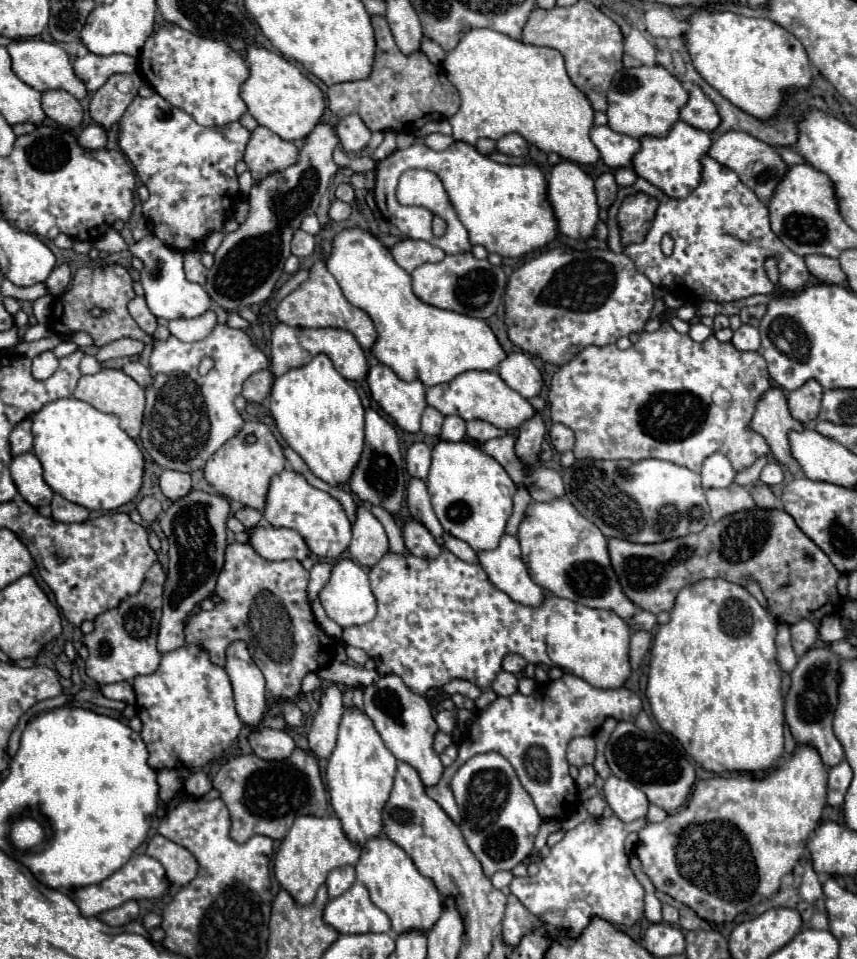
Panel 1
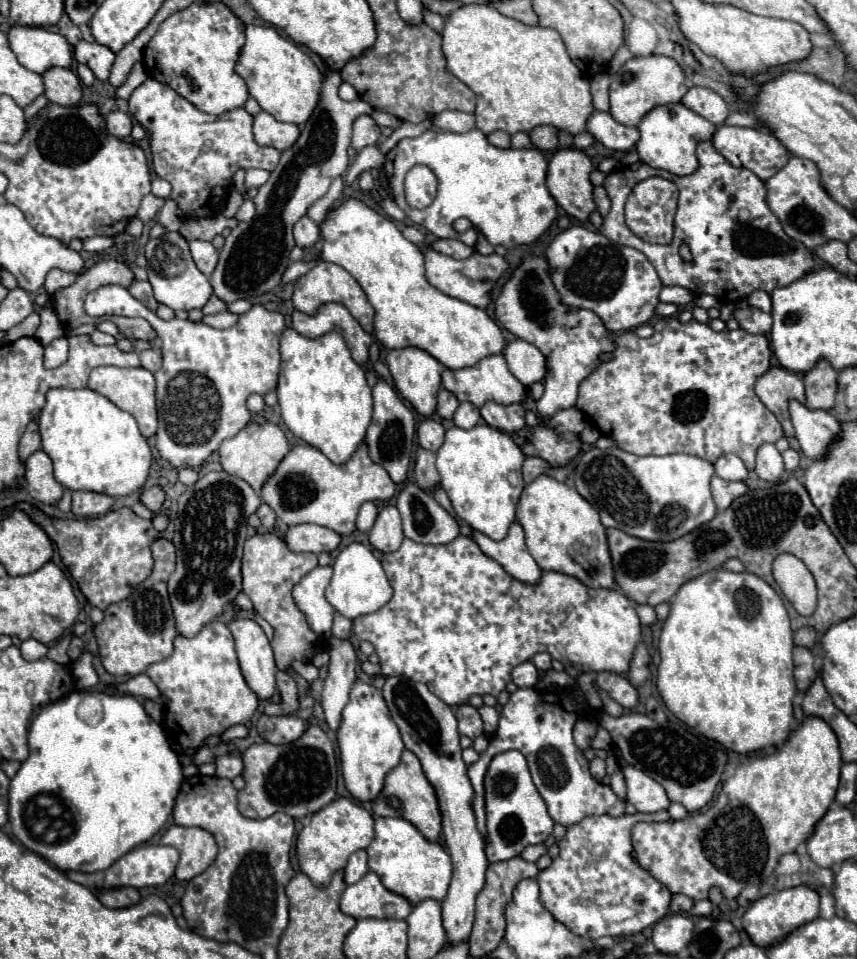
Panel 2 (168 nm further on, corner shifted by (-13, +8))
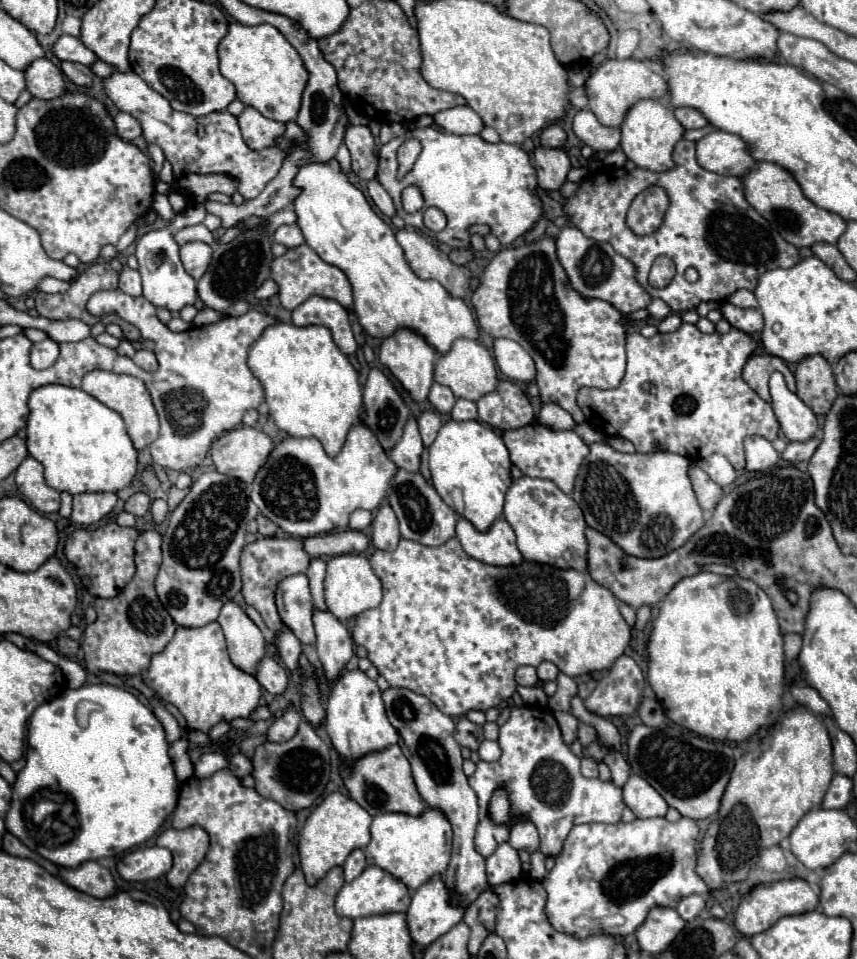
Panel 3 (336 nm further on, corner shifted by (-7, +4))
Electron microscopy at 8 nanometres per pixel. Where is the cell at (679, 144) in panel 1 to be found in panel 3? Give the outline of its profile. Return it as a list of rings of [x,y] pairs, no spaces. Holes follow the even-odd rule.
[[[638,100],[624,116],[624,122],[620,126],[622,138],[620,138],[620,148],[632,160],[638,168],[646,168],[652,172],[666,172],[674,168],[672,162],[672,150],[678,140],[684,136],[682,124],[674,120],[674,110],[666,108],[658,100]]]

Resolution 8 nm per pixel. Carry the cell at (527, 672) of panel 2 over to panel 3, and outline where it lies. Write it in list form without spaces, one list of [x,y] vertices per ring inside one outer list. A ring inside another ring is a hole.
[[[520,666],[516,670],[516,682],[522,686],[536,686],[540,682],[536,676],[536,668],[534,666]]]

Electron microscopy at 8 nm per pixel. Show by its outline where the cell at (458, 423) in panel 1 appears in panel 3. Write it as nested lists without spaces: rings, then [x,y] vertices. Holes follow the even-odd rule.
[[[458,398],[450,416],[454,420],[476,420],[478,418],[478,412],[476,412],[476,402],[472,400],[466,400],[466,398]]]

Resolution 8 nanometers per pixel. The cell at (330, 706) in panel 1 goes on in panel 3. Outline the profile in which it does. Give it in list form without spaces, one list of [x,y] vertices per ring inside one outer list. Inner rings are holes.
[[[314,608],[314,630],[316,630],[316,650],[324,666],[328,680],[336,680],[340,670],[348,664],[354,654],[352,636],[344,624],[328,610]]]

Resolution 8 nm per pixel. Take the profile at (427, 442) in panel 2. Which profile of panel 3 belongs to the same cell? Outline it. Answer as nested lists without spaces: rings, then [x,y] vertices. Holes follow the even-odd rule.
[[[426,410],[418,416],[418,426],[420,426],[420,434],[422,434],[422,442],[426,446],[430,446],[434,442],[434,436],[438,434],[438,428],[442,426],[442,420],[438,416],[438,412],[434,410]]]

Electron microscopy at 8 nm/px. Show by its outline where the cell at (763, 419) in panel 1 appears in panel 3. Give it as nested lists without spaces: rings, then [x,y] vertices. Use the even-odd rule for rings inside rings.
[[[758,352],[750,354],[750,358],[748,358],[748,362],[746,362],[744,370],[742,370],[742,378],[744,378],[744,382],[746,382],[752,390],[756,390],[756,394],[758,394],[760,398],[764,398],[766,402],[770,402],[768,378],[770,378],[770,374],[772,374],[774,370],[778,370],[778,372],[784,374],[788,388],[794,392],[794,390],[796,390],[794,374],[790,372],[788,364],[786,364],[782,358],[772,356],[772,354],[758,354]]]

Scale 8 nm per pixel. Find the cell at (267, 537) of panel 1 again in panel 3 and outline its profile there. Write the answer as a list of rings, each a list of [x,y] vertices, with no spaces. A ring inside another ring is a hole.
[[[344,530],[326,536],[310,536],[304,540],[304,548],[312,558],[318,556],[340,556],[340,554],[362,554],[368,548],[368,538],[358,530]]]

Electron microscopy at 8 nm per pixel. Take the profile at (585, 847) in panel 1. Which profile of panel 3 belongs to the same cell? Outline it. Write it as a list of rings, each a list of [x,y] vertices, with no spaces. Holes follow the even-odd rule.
[[[648,818],[634,822],[616,822],[616,824],[580,824],[574,826],[564,842],[562,854],[556,858],[556,866],[542,880],[542,886],[548,892],[546,914],[550,924],[558,932],[574,934],[586,938],[592,934],[614,934],[628,936],[646,920],[648,912],[658,906],[676,908],[684,896],[690,894],[708,894],[708,886],[696,874],[696,852],[700,844],[700,830],[696,820],[682,818],[678,822],[668,822],[666,818]],[[608,876],[608,900],[602,880]]]

